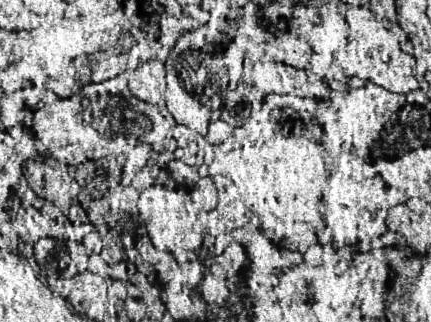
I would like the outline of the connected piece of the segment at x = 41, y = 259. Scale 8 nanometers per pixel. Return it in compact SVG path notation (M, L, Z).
M40 237L34 243L34 257L40 273L48 277L74 277L88 267L86 249L68 239Z

